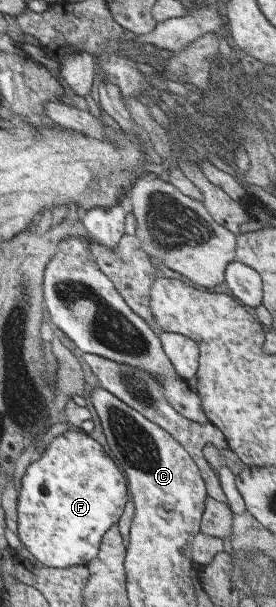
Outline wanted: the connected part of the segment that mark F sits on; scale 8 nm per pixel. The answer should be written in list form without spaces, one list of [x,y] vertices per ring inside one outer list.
[[[67,430],[53,438],[36,462],[28,464],[17,495],[17,537],[40,564],[65,569],[85,565],[96,556],[102,535],[114,522],[118,522],[124,504],[128,502],[126,480],[114,463],[106,456],[104,448],[96,440],[88,438],[84,431]]]

